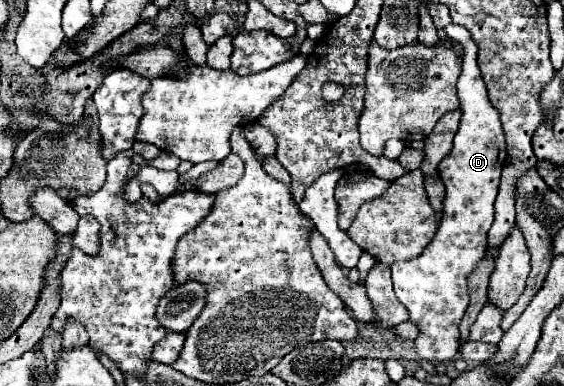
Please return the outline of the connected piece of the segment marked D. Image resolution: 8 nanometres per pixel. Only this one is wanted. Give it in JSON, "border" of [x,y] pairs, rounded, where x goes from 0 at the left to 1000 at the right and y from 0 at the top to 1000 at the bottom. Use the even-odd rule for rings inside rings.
{"border":[[[796,60],[789,70],[793,96],[810,106],[824,142],[821,142],[821,194],[814,194],[810,210],[810,251],[814,251],[814,282],[817,282],[817,319],[814,339],[807,345],[807,370],[800,396],[778,422],[775,448],[789,479],[789,516],[785,516],[785,562],[775,588],[775,604],[768,624],[754,640],[746,666],[729,676],[704,676],[697,687],[697,744],[704,775],[722,795],[729,832],[746,847],[746,868],[736,878],[736,909],[750,930],[775,930],[793,935],[803,930],[814,894],[814,837],[824,816],[824,801],[832,795],[832,764],[828,764],[828,712],[846,692],[846,676],[853,676],[853,655],[863,650],[863,598],[874,573],[874,526],[881,510],[881,474],[888,464],[888,438],[895,427],[895,365],[892,365],[892,334],[885,313],[885,288],[871,272],[863,251],[863,231],[853,199],[853,184],[846,174],[846,117],[828,75],[817,75],[814,65]]]}

